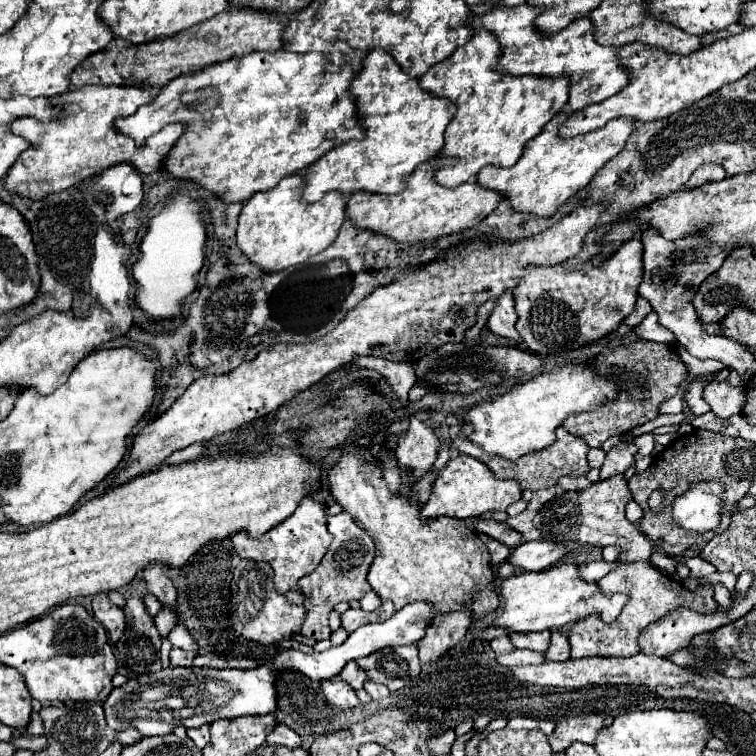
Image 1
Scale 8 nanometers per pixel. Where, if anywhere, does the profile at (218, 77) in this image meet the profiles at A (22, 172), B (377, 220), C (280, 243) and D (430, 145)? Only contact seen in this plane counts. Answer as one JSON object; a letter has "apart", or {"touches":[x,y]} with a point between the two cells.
{"A":{"touches":[153,133]},"B":"apart","C":{"touches":[273,187]},"D":{"touches":[356,117]}}

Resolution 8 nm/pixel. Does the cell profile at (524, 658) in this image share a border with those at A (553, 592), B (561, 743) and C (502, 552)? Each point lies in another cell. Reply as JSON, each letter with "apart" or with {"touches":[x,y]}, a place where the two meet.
{"A":"apart","B":"apart","C":"apart"}

